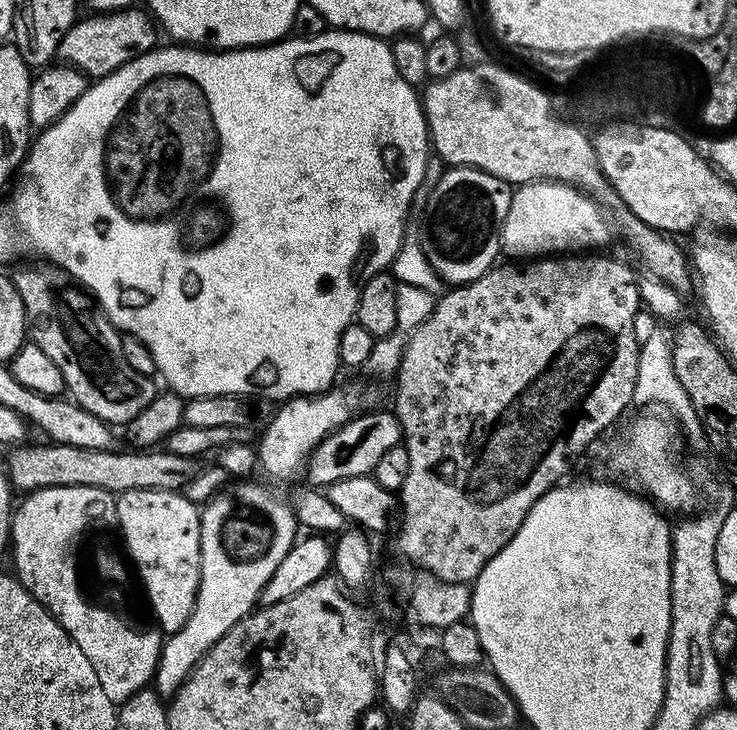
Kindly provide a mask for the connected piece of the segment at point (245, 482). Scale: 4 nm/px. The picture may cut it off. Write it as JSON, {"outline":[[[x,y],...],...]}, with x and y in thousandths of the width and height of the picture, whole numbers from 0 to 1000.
{"outline":[[[331,655],[303,667],[271,704],[271,801],[258,847],[247,863],[232,867],[221,878],[217,905],[212,914],[209,941],[218,955],[232,956],[250,938],[250,930],[266,916],[266,908],[288,889],[290,879],[301,874],[318,856],[349,832],[361,797],[377,781],[383,764],[396,752],[404,738],[404,716],[389,684],[379,685],[358,663],[346,663],[346,656]]]}

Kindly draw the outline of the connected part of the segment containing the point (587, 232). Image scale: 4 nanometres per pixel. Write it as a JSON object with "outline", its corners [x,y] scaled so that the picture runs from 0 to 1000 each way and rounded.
{"outline":[[[730,247],[720,252],[707,252],[696,262],[692,288],[678,316],[678,338],[689,353],[738,353],[745,348],[782,348],[788,342],[809,342],[830,323],[830,312],[818,296],[805,270],[773,252],[760,253],[756,247]]]}

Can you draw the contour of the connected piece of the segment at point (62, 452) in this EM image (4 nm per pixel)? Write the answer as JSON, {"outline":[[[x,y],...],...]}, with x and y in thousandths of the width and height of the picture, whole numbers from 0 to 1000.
{"outline":[[[58,605],[45,614],[22,611],[11,625],[8,651],[18,667],[37,677],[68,666],[128,666],[153,677],[176,671],[220,671],[237,674],[254,670],[266,653],[269,630],[265,625],[243,625],[227,616],[117,616]]]}

